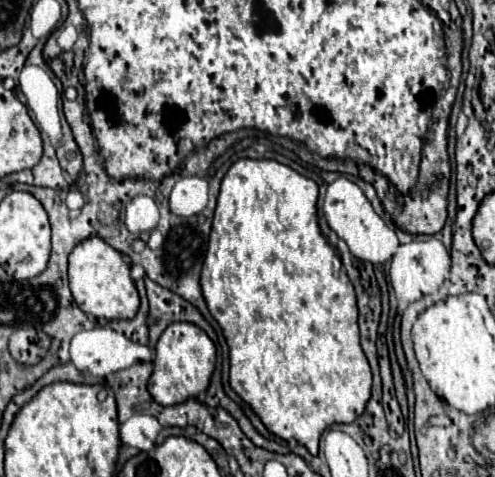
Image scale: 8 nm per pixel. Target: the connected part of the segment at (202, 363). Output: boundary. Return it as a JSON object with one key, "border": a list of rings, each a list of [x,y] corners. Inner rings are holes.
{"border":[[[190,323],[168,325],[156,343],[156,357],[152,363],[154,373],[148,381],[148,391],[152,399],[160,405],[176,405],[186,399],[192,399],[208,389],[214,363],[216,363],[214,343],[202,329]]]}

